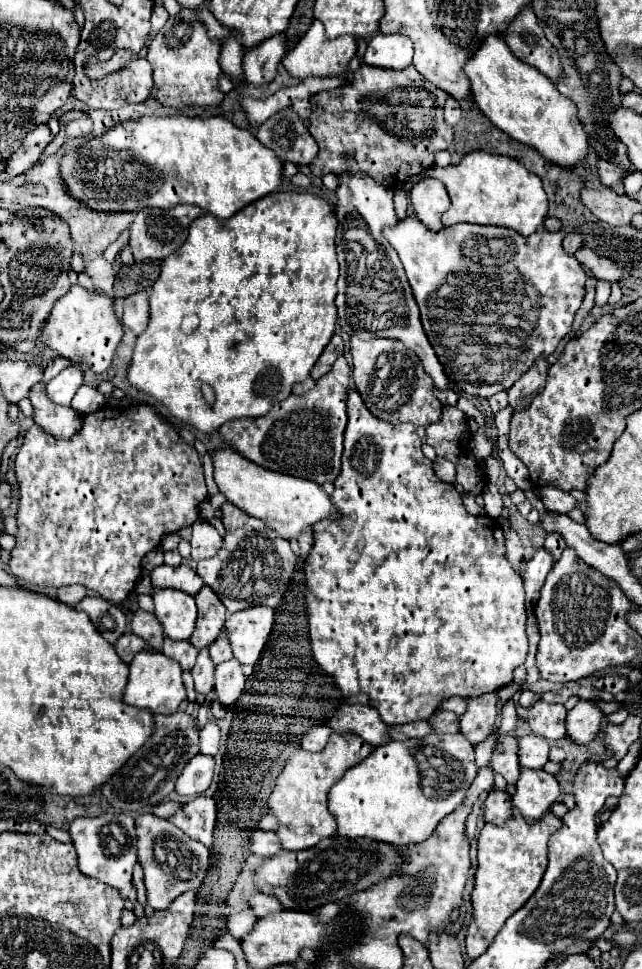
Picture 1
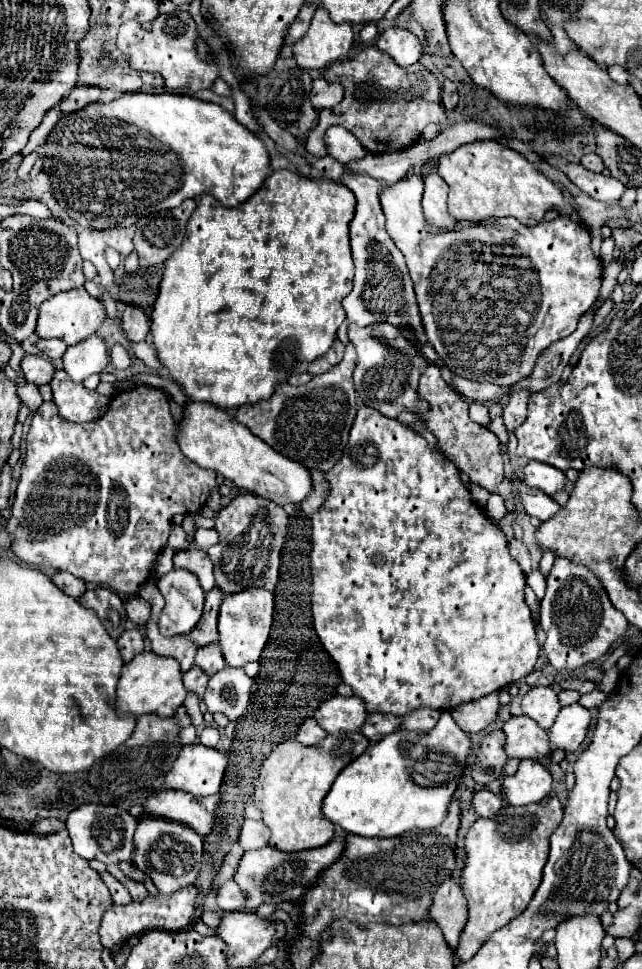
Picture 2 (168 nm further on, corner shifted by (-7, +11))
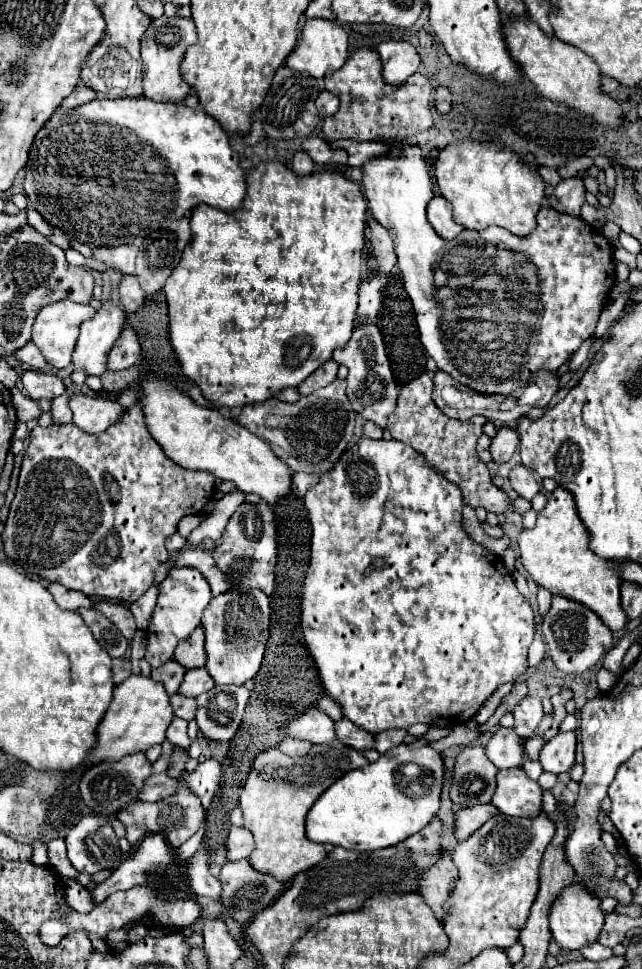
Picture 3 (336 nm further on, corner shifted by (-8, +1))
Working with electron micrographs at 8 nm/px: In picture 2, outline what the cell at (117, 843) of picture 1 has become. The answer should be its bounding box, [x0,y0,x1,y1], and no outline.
[67,804,137,868]

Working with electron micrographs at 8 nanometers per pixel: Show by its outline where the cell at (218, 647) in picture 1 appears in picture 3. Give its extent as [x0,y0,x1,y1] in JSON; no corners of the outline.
[178,668,212,698]

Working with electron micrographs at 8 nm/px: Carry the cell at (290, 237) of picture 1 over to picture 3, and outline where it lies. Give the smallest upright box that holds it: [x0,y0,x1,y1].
[164,162,368,408]

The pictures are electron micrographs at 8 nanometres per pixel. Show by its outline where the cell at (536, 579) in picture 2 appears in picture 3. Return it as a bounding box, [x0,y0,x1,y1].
[528,630,546,668]

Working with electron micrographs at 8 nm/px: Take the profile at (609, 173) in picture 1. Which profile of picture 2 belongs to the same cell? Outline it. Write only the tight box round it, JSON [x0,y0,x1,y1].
[581,154,605,172]

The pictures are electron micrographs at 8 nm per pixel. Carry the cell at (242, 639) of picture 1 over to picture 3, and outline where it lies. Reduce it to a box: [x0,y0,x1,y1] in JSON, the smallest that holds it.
[202,588,270,684]

